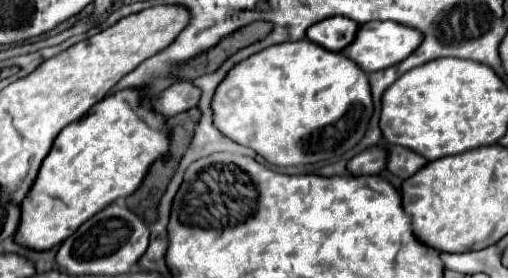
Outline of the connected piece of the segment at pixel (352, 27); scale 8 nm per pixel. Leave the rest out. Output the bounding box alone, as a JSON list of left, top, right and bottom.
[307,16,357,52]

